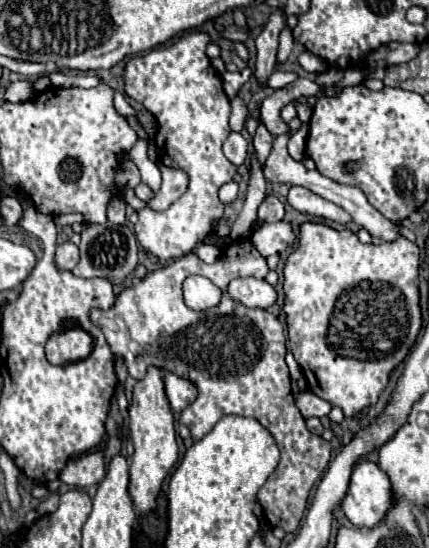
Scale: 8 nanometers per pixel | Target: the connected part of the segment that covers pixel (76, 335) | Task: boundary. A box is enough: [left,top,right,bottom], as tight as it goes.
[45,326,93,366]

